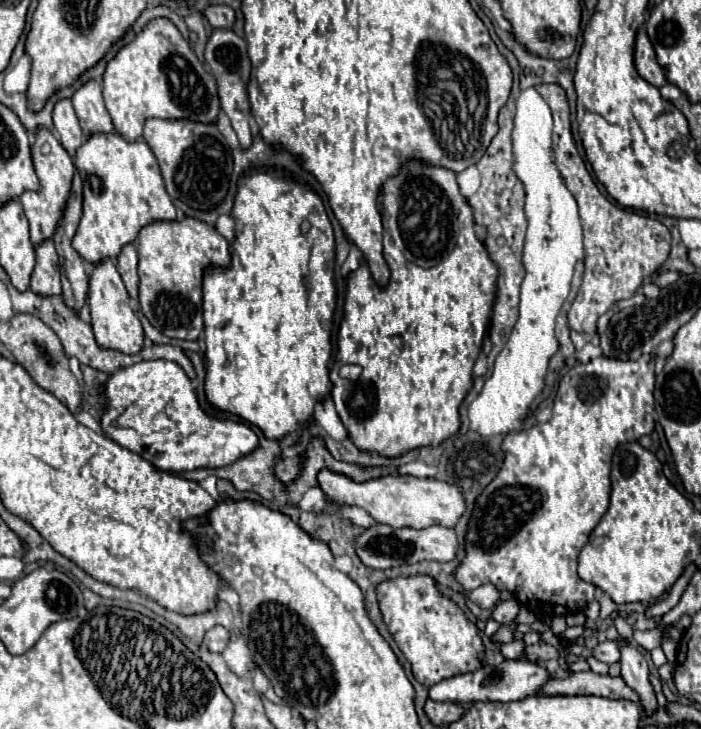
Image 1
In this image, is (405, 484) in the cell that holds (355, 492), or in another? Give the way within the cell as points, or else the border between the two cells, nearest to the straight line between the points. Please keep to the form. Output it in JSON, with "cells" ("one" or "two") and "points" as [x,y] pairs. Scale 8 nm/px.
{"cells":"one","points":[[380,486]]}

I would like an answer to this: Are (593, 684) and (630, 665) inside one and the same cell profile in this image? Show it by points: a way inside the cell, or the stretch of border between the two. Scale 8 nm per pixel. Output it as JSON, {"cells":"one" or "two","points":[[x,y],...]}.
{"cells":"two","points":[[620,674],[625,683],[630,685],[631,689],[634,689],[639,694],[641,698],[640,706]]}

